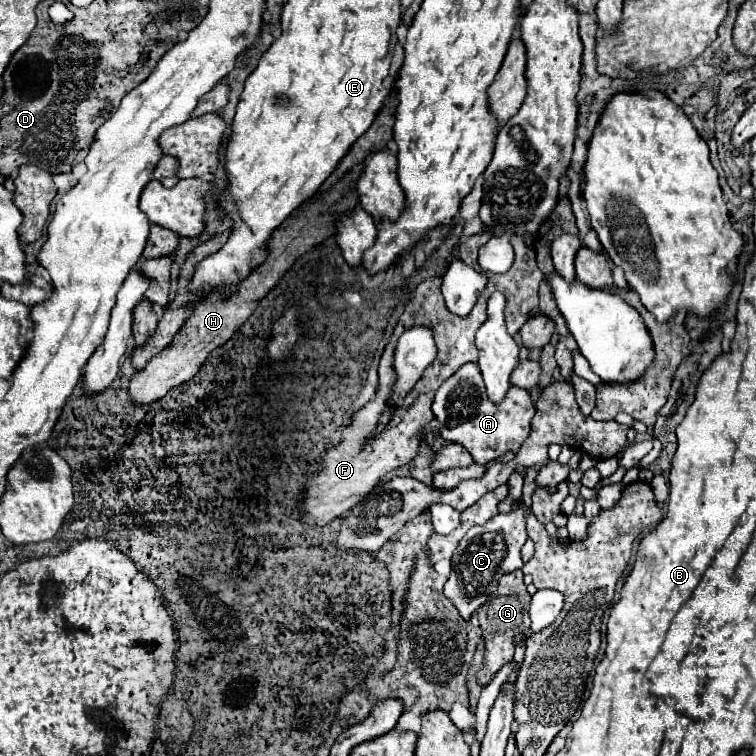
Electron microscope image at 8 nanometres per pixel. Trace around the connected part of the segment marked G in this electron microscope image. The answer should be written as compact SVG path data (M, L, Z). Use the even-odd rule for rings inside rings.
M515 570L507 576L503 576L503 580L499 582L497 594L483 606L479 608L477 616L479 616L479 624L483 630L483 638L485 638L485 660L483 660L483 668L477 670L475 678L479 686L487 686L495 674L513 660L515 654L515 646L513 646L513 636L519 632L527 632L530 628L531 621L529 618L529 605L531 596L527 592L527 586L523 584L523 572Z

